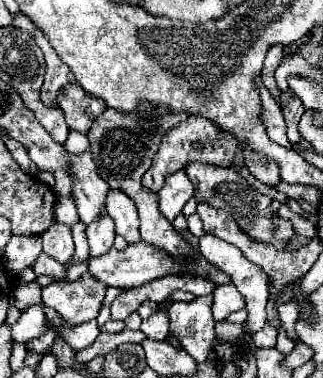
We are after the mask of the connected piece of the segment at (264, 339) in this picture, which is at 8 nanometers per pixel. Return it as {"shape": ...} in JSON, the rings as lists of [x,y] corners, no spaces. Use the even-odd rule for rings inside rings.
{"shape":[[[265,325],[261,331],[257,331],[253,335],[253,343],[255,347],[275,347],[275,339],[277,339],[277,329],[273,329],[271,325]]]}

